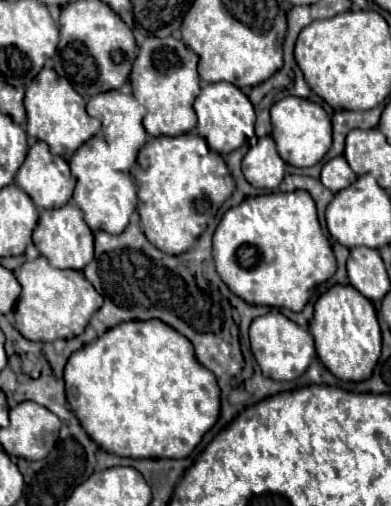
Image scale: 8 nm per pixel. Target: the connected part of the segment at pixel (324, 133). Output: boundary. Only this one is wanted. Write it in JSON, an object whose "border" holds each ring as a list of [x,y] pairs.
{"border":[[[285,97],[283,101],[277,101],[271,107],[271,123],[273,123],[271,135],[275,139],[279,155],[283,157],[285,163],[289,163],[293,167],[313,167],[331,149],[331,143],[333,143],[331,119],[321,105],[317,105],[309,99]]]}

